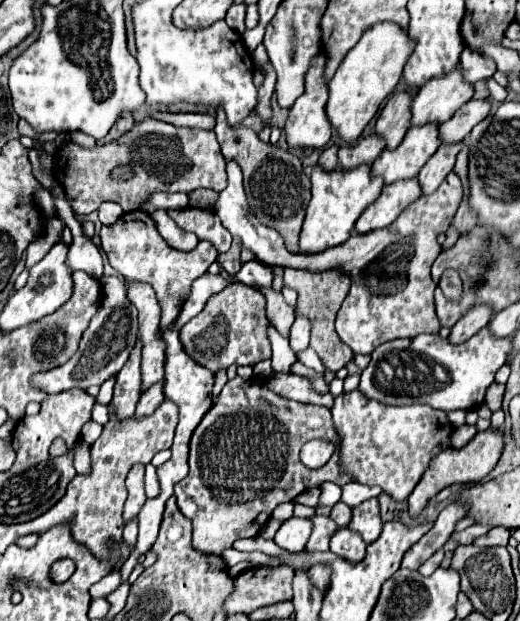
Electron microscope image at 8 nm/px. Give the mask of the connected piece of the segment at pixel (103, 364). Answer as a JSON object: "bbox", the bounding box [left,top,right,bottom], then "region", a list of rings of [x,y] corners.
{"bbox":[34,276,138,394],"region":[[[104,276],[100,278],[102,284],[102,302],[94,318],[90,320],[88,328],[82,334],[78,352],[64,364],[50,372],[40,372],[34,376],[34,384],[48,392],[58,394],[70,388],[88,388],[88,386],[102,386],[108,378],[116,376],[118,370],[124,366],[128,354],[136,344],[138,334],[138,310],[126,298],[126,282],[118,276]]]}

